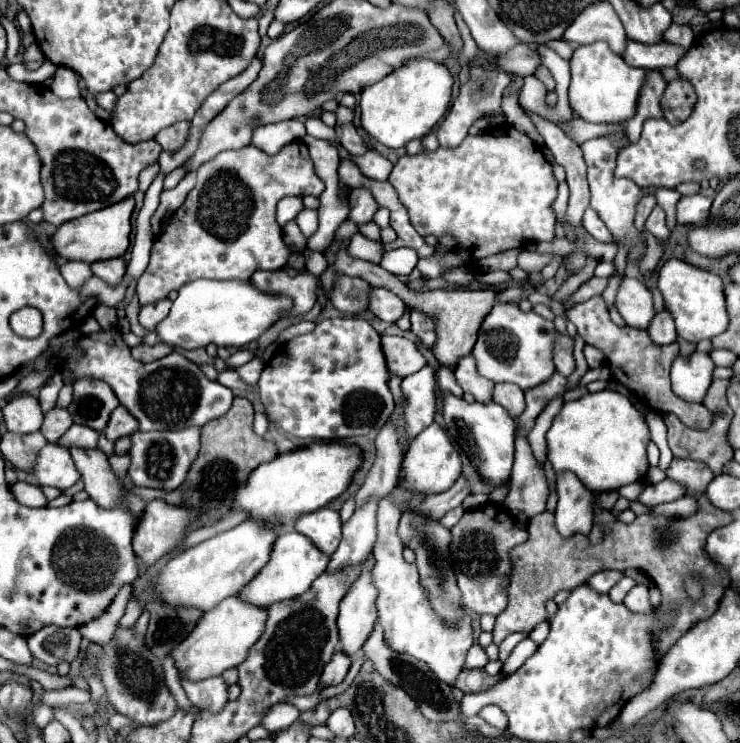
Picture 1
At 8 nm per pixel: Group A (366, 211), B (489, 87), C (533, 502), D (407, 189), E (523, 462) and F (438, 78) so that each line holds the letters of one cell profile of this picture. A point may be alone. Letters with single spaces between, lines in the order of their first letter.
A
B
C E
D
F

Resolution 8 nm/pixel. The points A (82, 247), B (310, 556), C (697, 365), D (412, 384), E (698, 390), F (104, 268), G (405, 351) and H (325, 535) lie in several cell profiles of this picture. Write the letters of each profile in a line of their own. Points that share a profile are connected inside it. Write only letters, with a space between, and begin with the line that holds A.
A
B
C E
D
F
G
H

